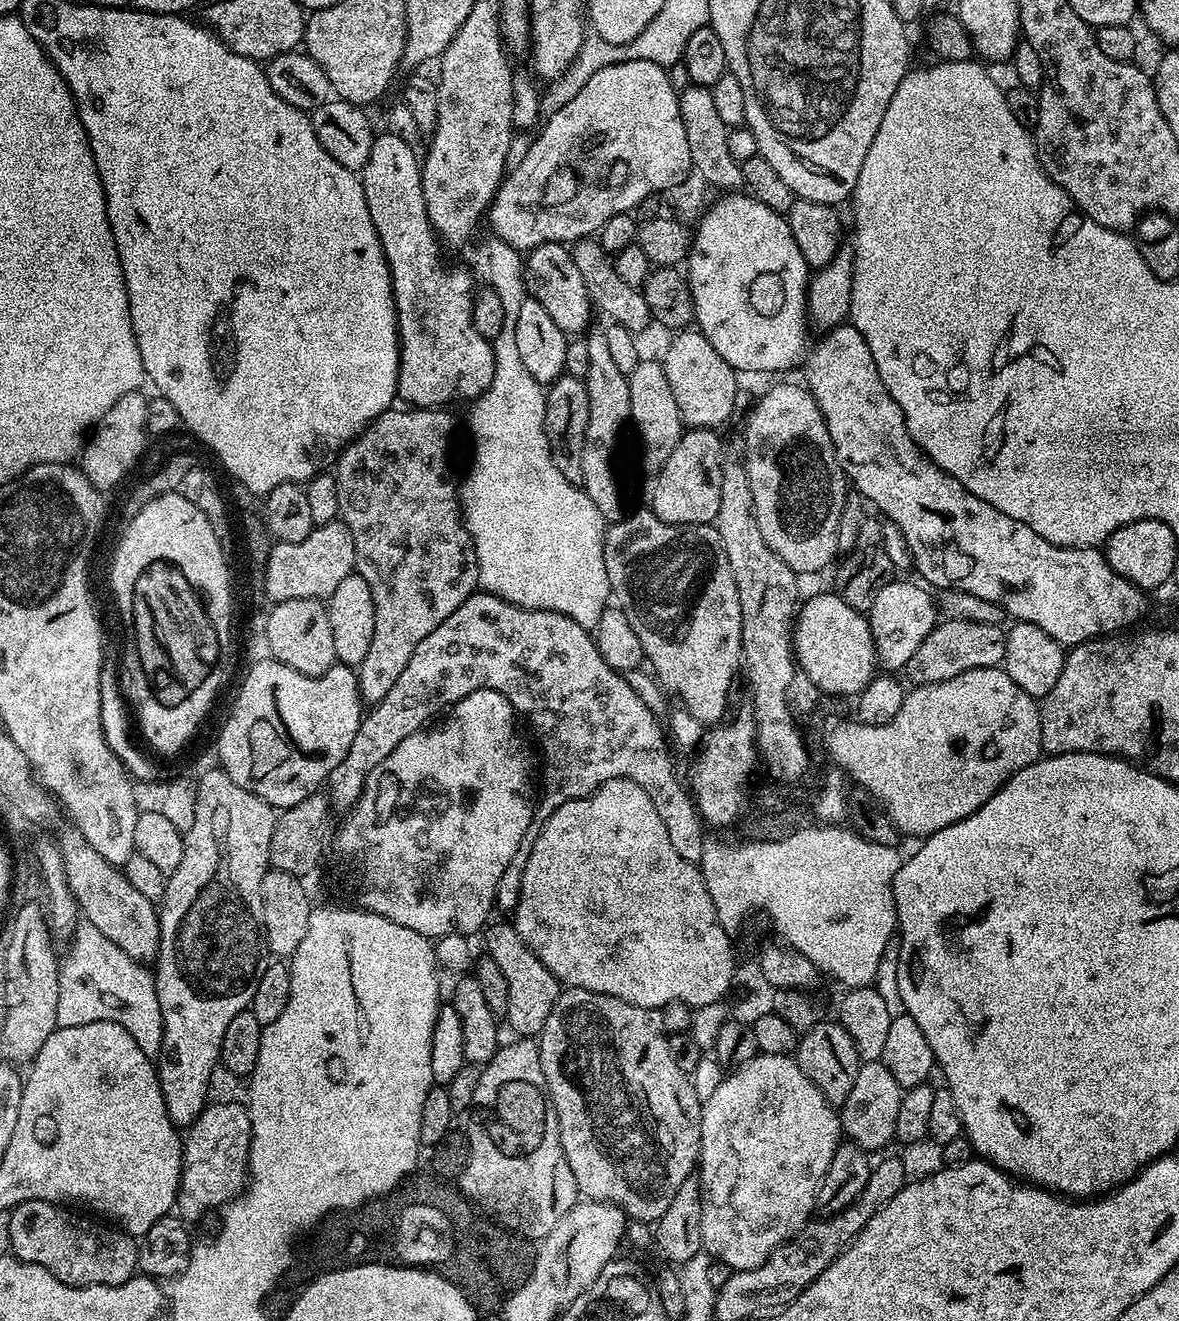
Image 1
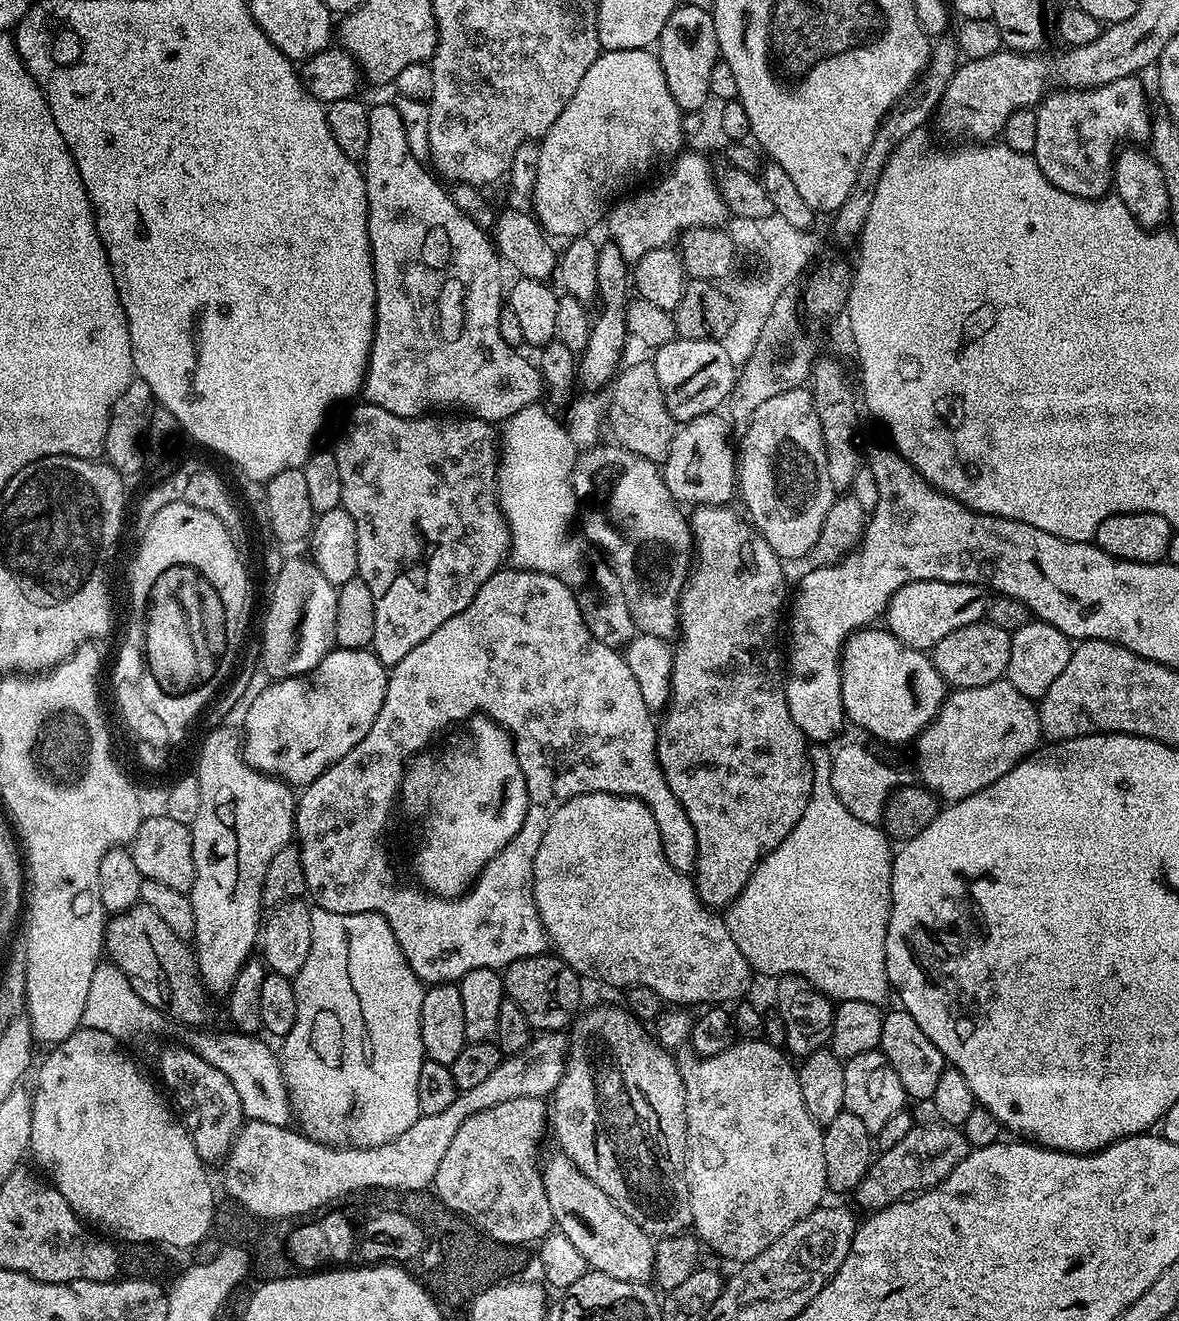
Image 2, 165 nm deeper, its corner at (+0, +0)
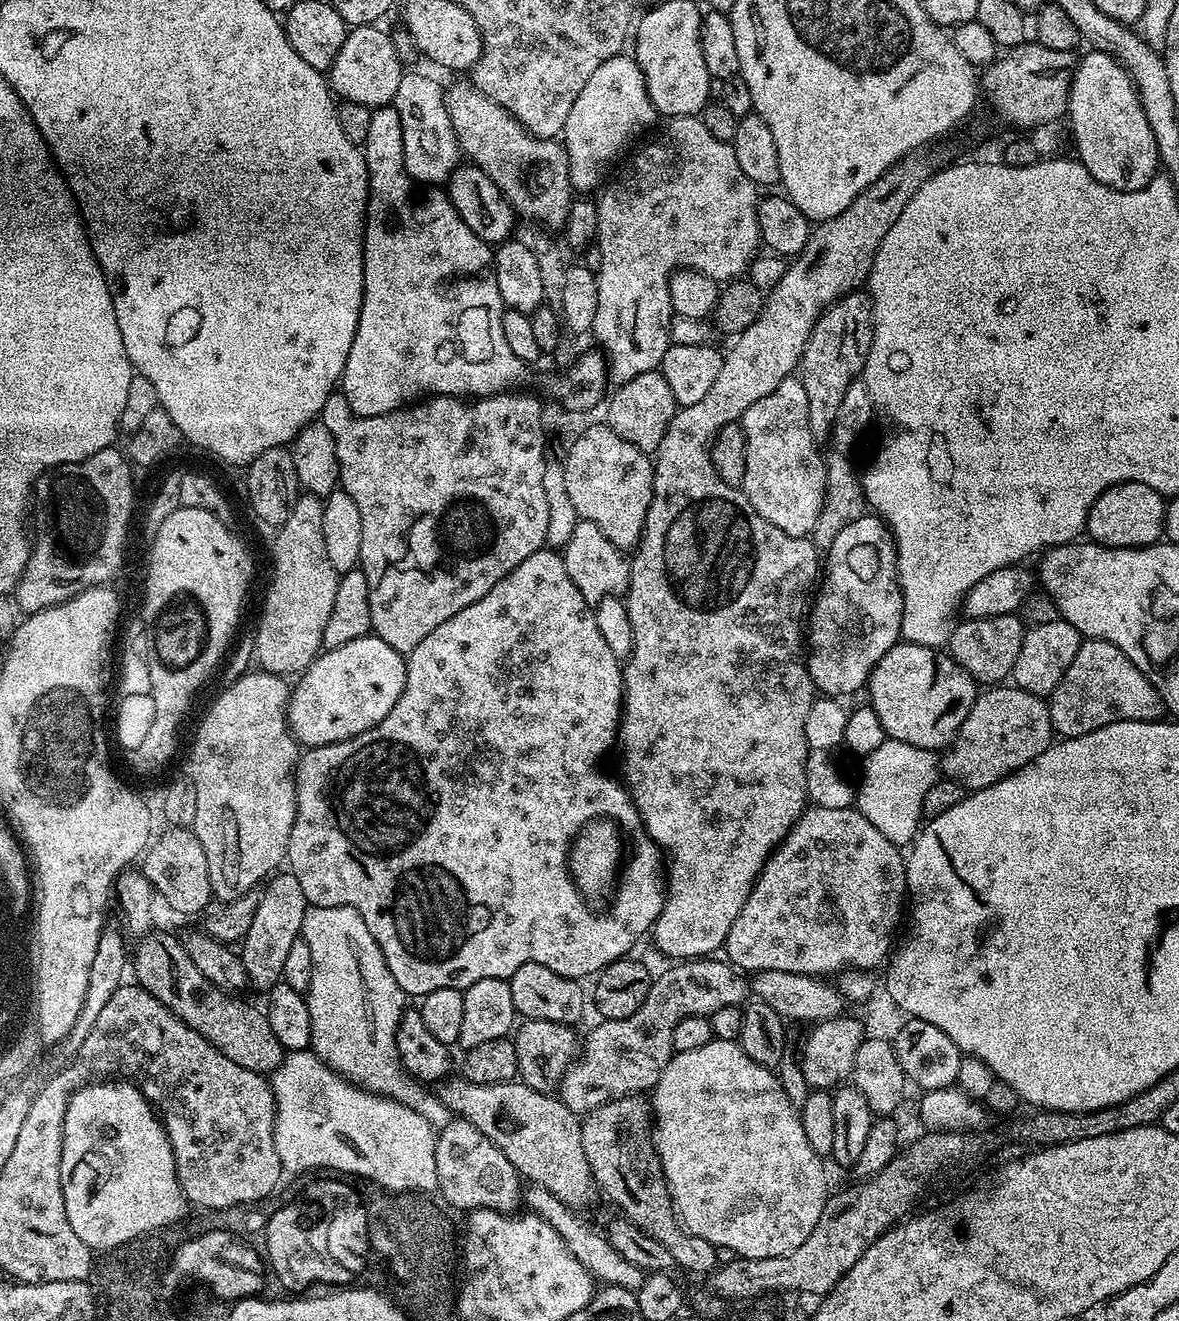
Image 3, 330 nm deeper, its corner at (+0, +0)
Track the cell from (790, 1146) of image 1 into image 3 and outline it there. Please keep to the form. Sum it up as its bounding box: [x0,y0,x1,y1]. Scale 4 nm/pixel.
[650,1038,830,1259]

